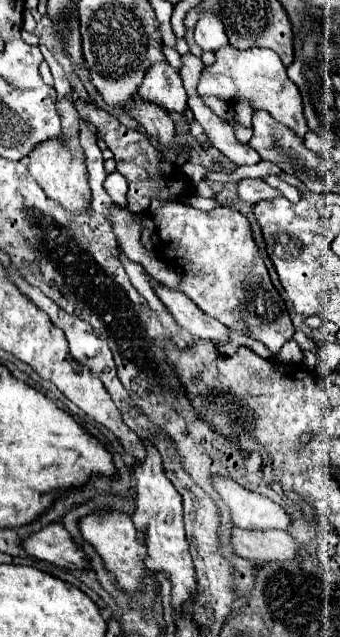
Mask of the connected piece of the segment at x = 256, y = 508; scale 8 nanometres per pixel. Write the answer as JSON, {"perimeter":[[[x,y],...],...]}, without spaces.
{"perimeter":[[[214,478],[214,488],[222,496],[222,500],[228,504],[232,512],[232,522],[238,528],[286,530],[292,524],[292,518],[286,514],[286,510],[280,504],[272,502],[270,498],[258,492],[252,492],[240,486],[234,480]]]}

